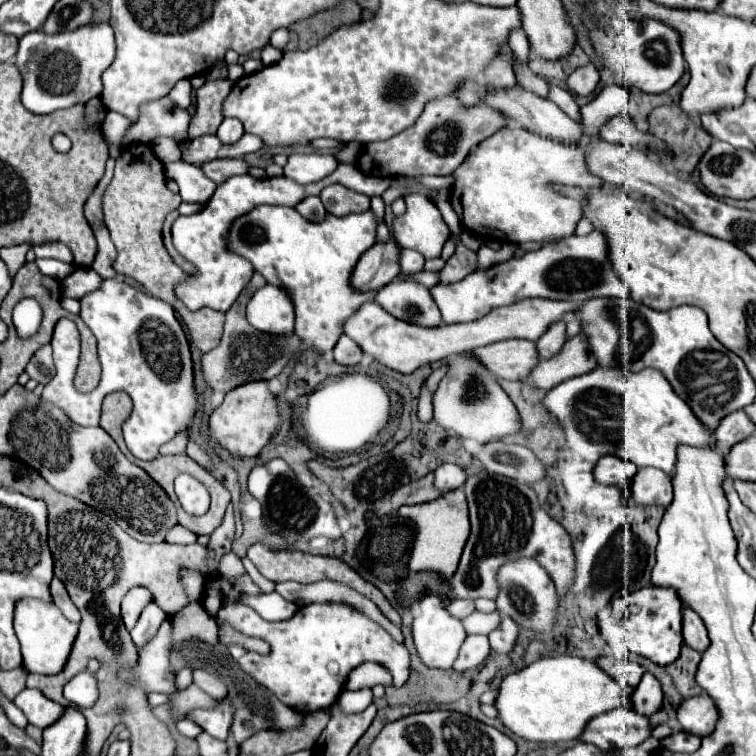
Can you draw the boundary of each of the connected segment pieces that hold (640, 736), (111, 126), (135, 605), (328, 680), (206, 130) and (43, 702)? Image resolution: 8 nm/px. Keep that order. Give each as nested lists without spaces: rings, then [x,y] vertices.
[[[617,707],[589,721],[581,741],[599,745],[601,749],[625,749],[651,737],[651,721],[627,707]]]
[[[107,111],[101,127],[108,140],[121,147],[123,145],[123,137],[125,137],[127,129],[131,127],[131,121],[115,111]]]
[[[133,587],[121,601],[121,617],[125,627],[131,631],[141,609],[145,609],[149,603],[153,601],[151,591],[147,591],[145,587]]]
[[[249,575],[239,577],[237,583],[229,583],[225,577],[215,577],[205,585],[203,605],[219,625],[227,621],[237,631],[251,637],[261,637],[271,645],[269,655],[251,653],[239,645],[231,645],[229,651],[247,675],[269,687],[279,701],[291,709],[299,713],[309,713],[311,709],[329,709],[339,697],[349,671],[365,661],[375,661],[387,667],[393,675],[395,687],[401,687],[407,681],[411,671],[409,651],[363,611],[347,603],[311,603],[301,607],[291,619],[271,623],[241,603],[243,595],[255,593],[259,593],[259,587]]]
[[[207,79],[205,85],[197,89],[197,105],[195,105],[195,113],[191,115],[189,129],[187,129],[189,139],[217,133],[223,121],[221,105],[227,93],[231,91],[231,87],[233,83],[229,79],[219,79],[219,81]]]
[[[23,689],[15,697],[15,705],[25,713],[31,725],[41,729],[45,729],[47,725],[53,725],[65,711],[59,703],[45,699],[37,689]]]

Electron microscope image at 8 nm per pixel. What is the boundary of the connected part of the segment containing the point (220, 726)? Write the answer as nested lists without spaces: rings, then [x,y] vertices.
[[[227,699],[219,701],[215,709],[195,709],[189,713],[189,719],[199,723],[209,735],[215,739],[227,739],[227,733],[231,729],[231,705],[227,705]]]

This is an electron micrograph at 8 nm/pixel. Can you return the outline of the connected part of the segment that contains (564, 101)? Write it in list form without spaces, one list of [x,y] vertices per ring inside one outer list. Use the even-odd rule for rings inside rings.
[[[549,83],[547,99],[551,99],[555,105],[559,105],[559,109],[561,109],[563,113],[567,113],[571,119],[579,121],[579,107],[577,107],[577,103],[575,103],[573,95],[571,95],[567,89],[561,89],[559,85]]]

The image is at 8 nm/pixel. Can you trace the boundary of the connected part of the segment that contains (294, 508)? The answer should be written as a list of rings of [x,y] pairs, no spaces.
[[[271,459],[265,465],[255,465],[249,475],[249,491],[265,509],[265,517],[271,527],[265,541],[271,547],[289,547],[295,541],[307,541],[317,535],[325,535],[329,539],[341,537],[333,505],[317,491],[317,487],[305,491],[301,485],[297,485],[293,469],[283,459]]]

